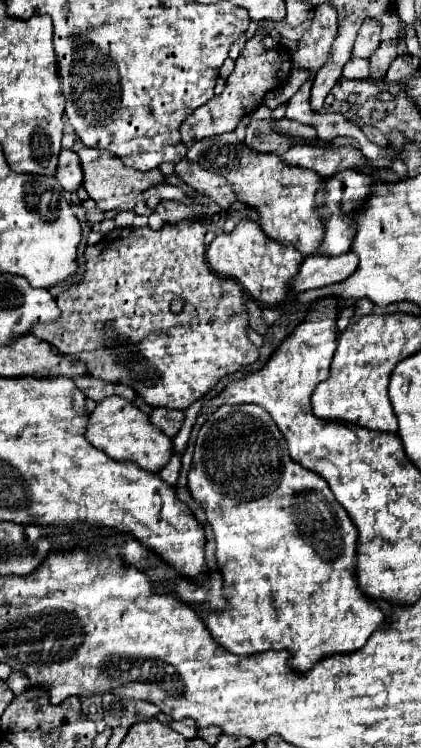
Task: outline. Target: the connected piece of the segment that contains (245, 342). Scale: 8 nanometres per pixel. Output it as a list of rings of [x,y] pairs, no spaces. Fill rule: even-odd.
[[[186,219],[180,221],[176,225],[164,225],[162,229],[154,231],[150,227],[124,227],[124,229],[114,229],[110,231],[102,241],[98,241],[96,245],[88,245],[84,251],[84,277],[70,285],[68,289],[64,289],[56,303],[60,307],[60,317],[52,323],[44,323],[44,325],[34,325],[30,329],[32,335],[52,343],[58,351],[74,355],[76,359],[80,359],[86,365],[86,373],[90,377],[108,381],[108,383],[122,383],[132,387],[148,405],[156,405],[156,407],[176,407],[176,409],[184,409],[188,407],[192,401],[200,399],[202,395],[206,395],[220,377],[238,371],[244,365],[250,365],[258,359],[258,347],[254,343],[250,343],[250,339],[246,337],[246,327],[248,327],[248,315],[244,309],[244,301],[242,301],[242,287],[230,279],[230,277],[220,277],[216,271],[210,269],[208,261],[204,261],[204,225],[198,219]],[[174,299],[182,299],[184,307],[180,313],[172,313],[170,305]]]

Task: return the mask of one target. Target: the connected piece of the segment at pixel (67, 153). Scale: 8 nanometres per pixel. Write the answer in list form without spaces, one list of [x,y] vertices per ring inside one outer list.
[[[62,149],[58,155],[58,167],[56,167],[56,175],[54,175],[64,191],[76,191],[82,183],[82,175],[80,175],[80,159],[74,151],[70,149]]]

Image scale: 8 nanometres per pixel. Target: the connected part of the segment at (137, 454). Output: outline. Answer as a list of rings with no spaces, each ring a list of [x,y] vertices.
[[[118,395],[106,397],[96,405],[96,409],[88,417],[84,435],[94,447],[102,449],[112,459],[122,463],[136,463],[138,467],[152,473],[158,473],[172,457],[172,439],[166,437],[158,427],[154,427],[148,415],[144,415],[136,405]]]

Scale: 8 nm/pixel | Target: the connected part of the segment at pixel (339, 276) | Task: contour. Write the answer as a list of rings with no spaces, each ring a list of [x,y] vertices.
[[[352,253],[340,255],[336,259],[324,259],[322,255],[304,257],[298,273],[290,279],[290,289],[294,293],[306,289],[318,289],[332,283],[344,281],[356,269],[356,257]]]

